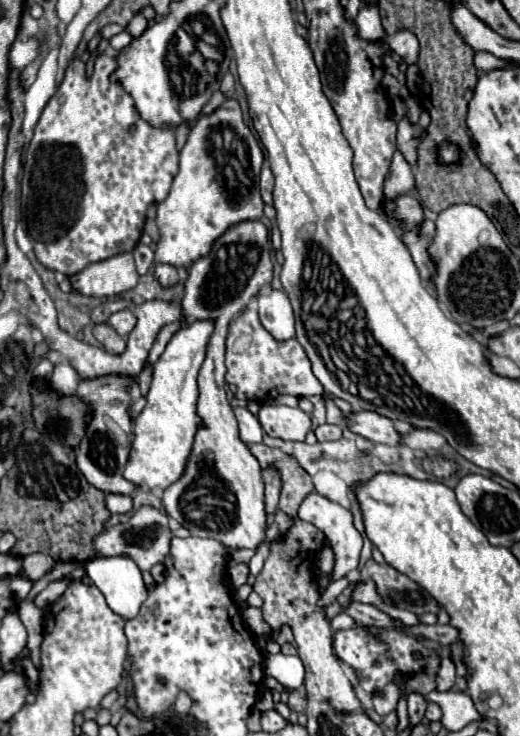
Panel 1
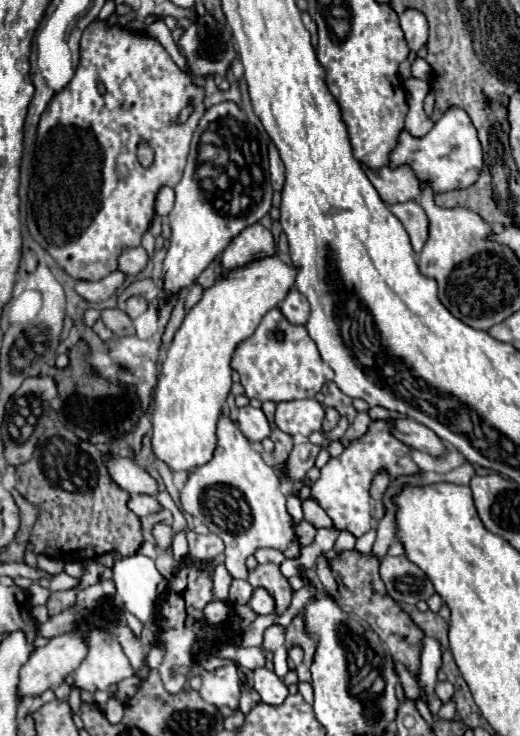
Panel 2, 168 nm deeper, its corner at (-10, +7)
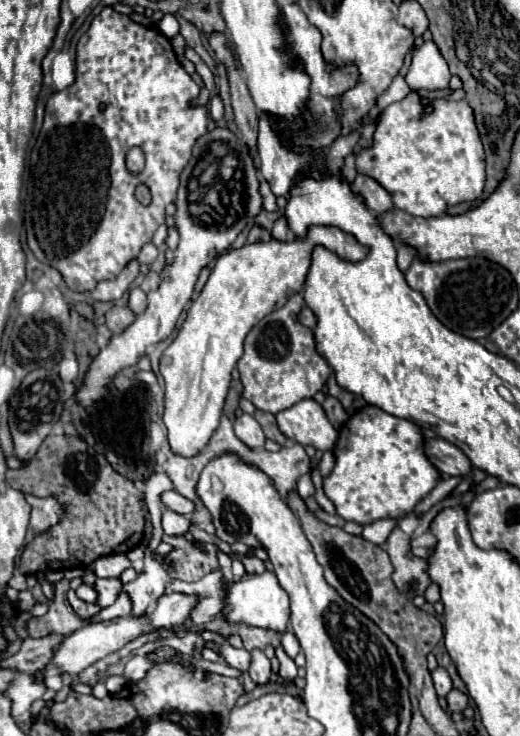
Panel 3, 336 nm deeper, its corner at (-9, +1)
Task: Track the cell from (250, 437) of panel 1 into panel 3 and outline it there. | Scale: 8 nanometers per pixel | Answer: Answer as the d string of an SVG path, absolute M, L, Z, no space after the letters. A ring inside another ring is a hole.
M241 414L235 420L235 434L237 434L237 438L241 438L241 442L245 442L253 450L263 448L263 444L265 444L265 434L263 434L259 422L251 414Z

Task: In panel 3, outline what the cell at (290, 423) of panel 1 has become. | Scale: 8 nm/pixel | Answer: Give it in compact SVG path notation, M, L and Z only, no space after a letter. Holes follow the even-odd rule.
M313 398L301 400L291 408L281 410L277 414L277 424L287 438L323 452L333 450L337 440L337 430L327 420L321 404L317 404Z

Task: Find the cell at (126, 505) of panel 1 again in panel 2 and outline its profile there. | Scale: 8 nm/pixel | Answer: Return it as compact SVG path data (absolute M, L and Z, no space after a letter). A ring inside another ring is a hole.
M136 494L128 500L128 508L136 516L146 516L158 510L158 500L154 500L154 496L148 496L148 494Z

